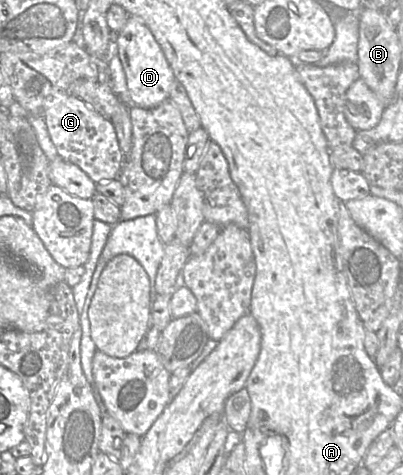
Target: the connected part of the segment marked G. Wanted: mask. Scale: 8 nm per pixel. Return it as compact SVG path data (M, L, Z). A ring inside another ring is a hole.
M56 90L45 98L42 117L51 141L63 160L78 166L96 184L118 178L125 156L120 150L116 130L110 119L63 90Z

